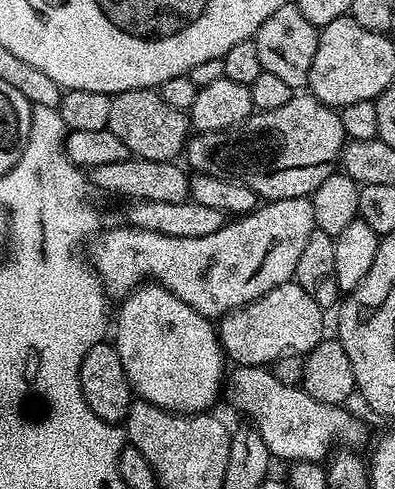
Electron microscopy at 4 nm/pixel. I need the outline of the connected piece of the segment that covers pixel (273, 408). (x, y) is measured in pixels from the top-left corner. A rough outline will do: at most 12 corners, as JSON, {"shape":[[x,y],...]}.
{"shape":[[263,366],[230,369],[223,394],[270,455],[324,463],[369,430]]}

